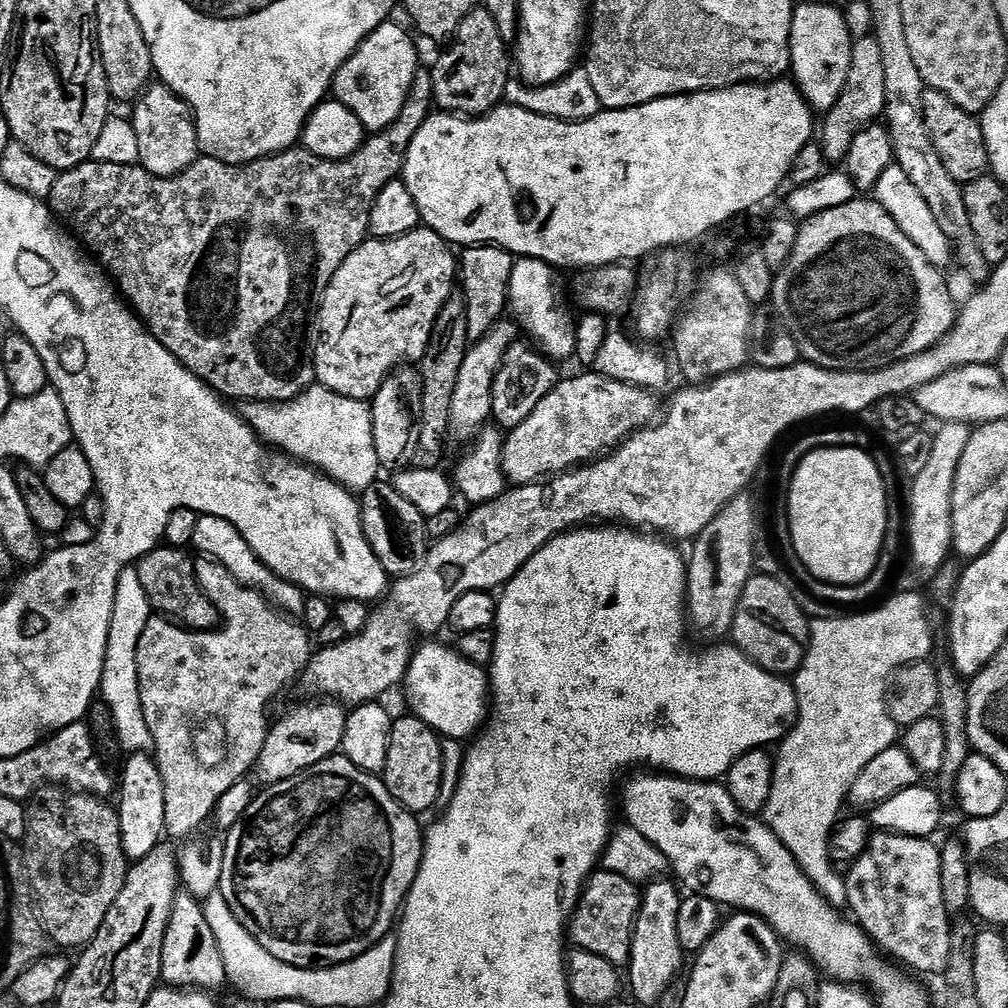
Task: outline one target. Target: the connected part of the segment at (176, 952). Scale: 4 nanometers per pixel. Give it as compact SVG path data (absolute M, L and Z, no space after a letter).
M186 894L183 897L175 897L172 902L174 910L170 912L170 939L167 941L167 949L164 954L163 979L173 988L185 990L213 990L212 988L225 986L228 979L228 970L223 964L223 956L220 953L214 930L207 920L206 911L203 905L193 896Z

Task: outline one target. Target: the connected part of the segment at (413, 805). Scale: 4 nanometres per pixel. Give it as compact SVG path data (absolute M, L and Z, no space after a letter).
M415 716L399 719L393 729L393 746L386 774L395 799L414 814L428 811L438 800L442 758L439 742L439 735Z

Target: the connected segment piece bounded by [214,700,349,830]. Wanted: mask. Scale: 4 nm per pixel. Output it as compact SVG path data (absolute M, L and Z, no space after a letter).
M332 700L322 702L324 703L318 706L298 708L280 722L273 723L260 756L256 760L260 765L260 772L258 772L260 778L254 774L250 782L236 784L222 796L215 807L214 820L217 820L222 829L228 830L234 827L247 815L244 806L250 806L251 813L259 813L268 804L269 788L297 779L302 773L335 755L343 747L349 717L347 709Z

